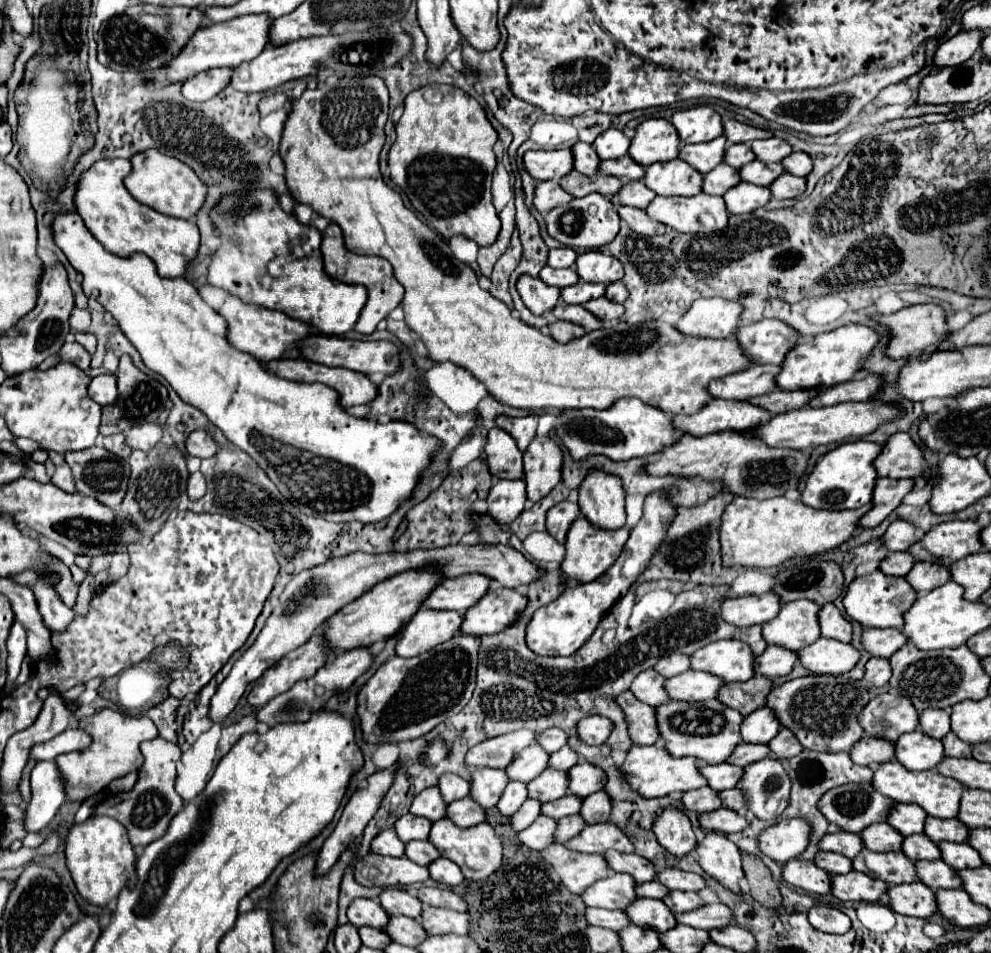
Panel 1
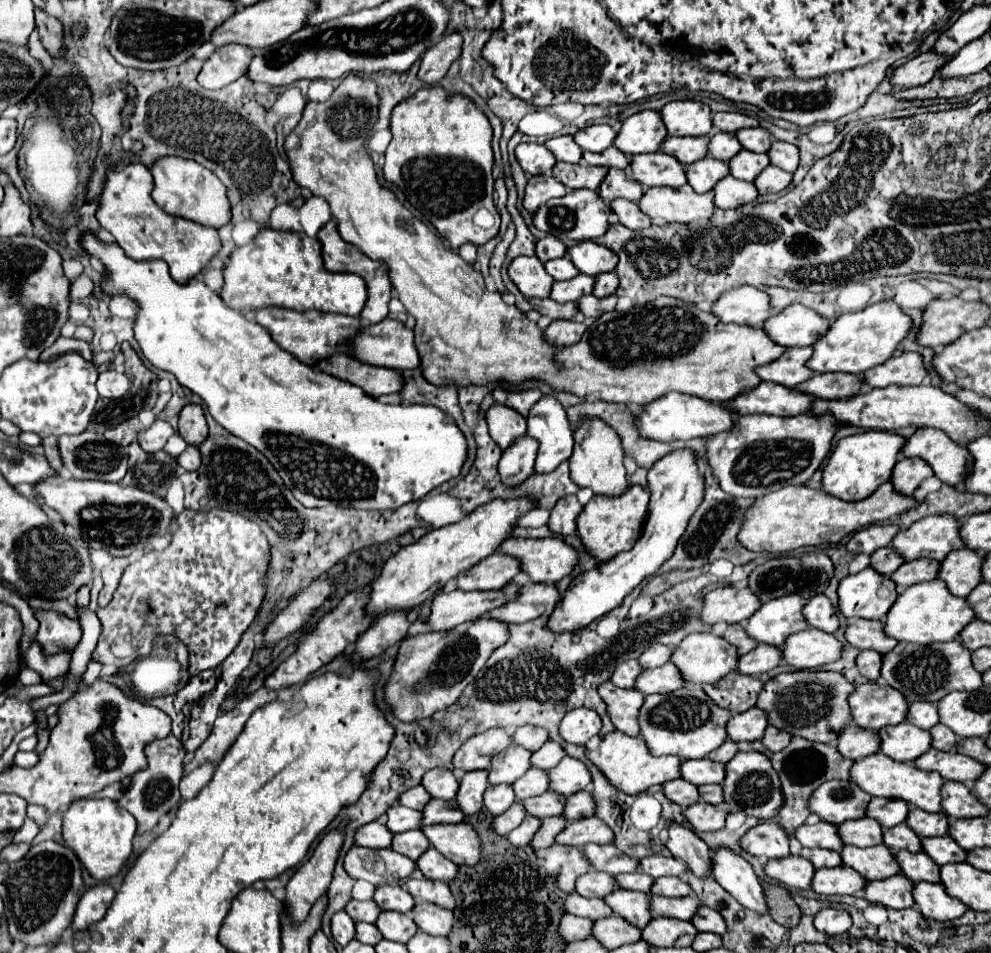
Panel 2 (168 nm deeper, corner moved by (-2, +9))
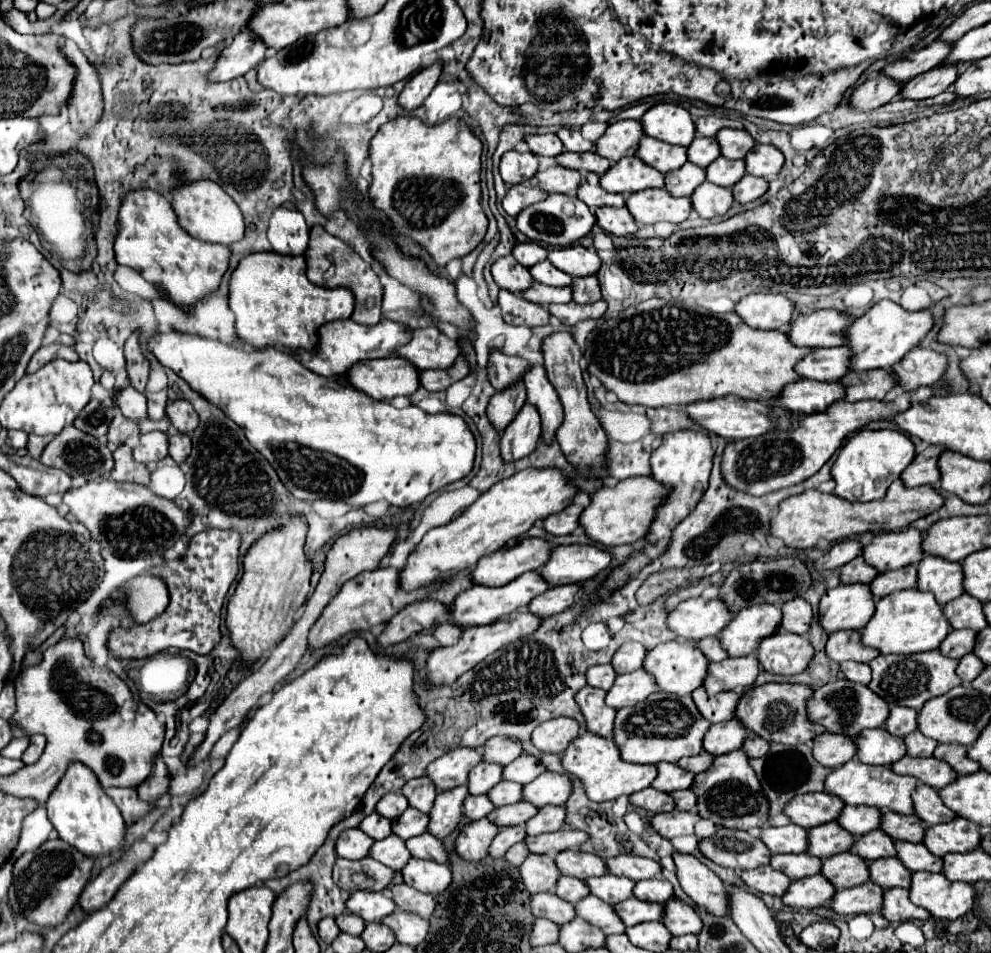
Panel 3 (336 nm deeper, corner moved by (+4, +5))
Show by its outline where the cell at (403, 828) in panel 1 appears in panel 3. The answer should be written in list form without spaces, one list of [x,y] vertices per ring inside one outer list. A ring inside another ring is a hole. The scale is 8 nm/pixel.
[[[372,812],[370,816],[366,816],[360,826],[358,826],[364,834],[368,834],[370,838],[374,840],[382,840],[386,836],[390,836],[390,820],[388,818],[382,818],[380,814]]]

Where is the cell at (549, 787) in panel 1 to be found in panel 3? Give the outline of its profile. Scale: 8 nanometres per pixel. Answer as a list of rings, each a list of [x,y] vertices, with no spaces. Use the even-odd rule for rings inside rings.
[[[498,782],[488,794],[490,802],[498,808],[498,806],[506,806],[506,804],[516,804],[520,802],[520,796],[522,796],[522,786],[516,784],[516,782]]]

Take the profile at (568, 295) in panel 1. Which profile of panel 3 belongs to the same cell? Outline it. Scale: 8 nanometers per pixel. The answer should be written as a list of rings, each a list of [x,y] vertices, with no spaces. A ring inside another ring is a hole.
[[[532,284],[528,290],[522,292],[522,298],[540,304],[540,306],[548,306],[548,304],[556,304],[556,302],[570,302],[572,300],[572,290],[570,286],[566,288],[550,288],[550,286],[542,286],[542,284]]]

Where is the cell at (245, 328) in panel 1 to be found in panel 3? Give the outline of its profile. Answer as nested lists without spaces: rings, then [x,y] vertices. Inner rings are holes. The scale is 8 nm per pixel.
[[[386,318],[374,326],[356,324],[354,320],[336,320],[330,324],[324,324],[318,334],[320,334],[320,344],[316,352],[298,352],[296,356],[306,368],[316,370],[316,374],[322,374],[322,376],[346,374],[350,366],[354,366],[356,362],[392,356],[400,346],[404,346],[412,338],[410,326],[394,320],[386,320]]]

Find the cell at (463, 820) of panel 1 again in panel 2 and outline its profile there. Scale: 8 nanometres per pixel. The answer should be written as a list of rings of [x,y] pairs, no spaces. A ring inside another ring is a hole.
[[[430,800],[422,810],[422,824],[456,824],[464,822],[464,812],[456,806],[454,800]]]

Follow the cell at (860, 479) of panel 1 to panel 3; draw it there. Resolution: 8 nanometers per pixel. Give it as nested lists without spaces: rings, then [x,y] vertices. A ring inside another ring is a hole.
[[[860,430],[840,450],[832,476],[836,480],[834,494],[850,502],[872,502],[886,496],[888,486],[900,478],[904,468],[914,460],[916,448],[900,430]]]

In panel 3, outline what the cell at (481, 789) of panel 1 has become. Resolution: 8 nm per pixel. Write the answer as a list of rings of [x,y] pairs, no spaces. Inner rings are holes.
[[[458,786],[454,790],[448,790],[446,794],[438,794],[434,800],[434,806],[430,810],[430,824],[428,824],[428,832],[442,840],[444,836],[448,836],[460,822],[462,818],[462,802],[468,796],[466,786]]]

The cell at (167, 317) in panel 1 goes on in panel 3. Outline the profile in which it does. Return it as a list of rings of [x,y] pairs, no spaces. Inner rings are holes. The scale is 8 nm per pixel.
[[[176,330],[156,334],[150,338],[148,348],[166,368],[172,368],[184,378],[192,390],[200,392],[216,406],[222,406],[222,410],[244,428],[248,442],[274,466],[284,486],[300,500],[314,502],[322,498],[338,498],[354,506],[388,500],[392,506],[406,508],[422,502],[446,484],[462,480],[472,470],[476,440],[462,416],[448,412],[428,414],[418,406],[394,408],[390,402],[374,400],[352,386],[342,386],[334,378],[304,368],[298,358],[276,348],[254,350],[246,344],[238,348]],[[362,428],[388,432],[362,432]]]

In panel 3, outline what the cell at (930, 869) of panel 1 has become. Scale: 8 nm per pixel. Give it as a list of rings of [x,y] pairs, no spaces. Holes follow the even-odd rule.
[[[878,858],[868,862],[870,882],[882,886],[882,888],[894,888],[892,882],[910,882],[910,870],[898,862],[898,858]]]

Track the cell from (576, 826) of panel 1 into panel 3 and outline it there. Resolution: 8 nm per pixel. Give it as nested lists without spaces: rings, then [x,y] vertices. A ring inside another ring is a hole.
[[[516,844],[516,846],[512,846],[512,848],[504,854],[504,860],[506,860],[508,864],[512,864],[512,866],[520,866],[520,862],[522,862],[528,854],[530,854],[530,852],[526,852],[526,846]]]

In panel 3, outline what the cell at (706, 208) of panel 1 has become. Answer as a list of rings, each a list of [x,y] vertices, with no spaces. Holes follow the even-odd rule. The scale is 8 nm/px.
[[[664,188],[640,190],[630,194],[626,198],[626,208],[634,216],[634,220],[642,224],[656,224],[662,220],[678,224],[692,212],[690,198],[674,198]]]

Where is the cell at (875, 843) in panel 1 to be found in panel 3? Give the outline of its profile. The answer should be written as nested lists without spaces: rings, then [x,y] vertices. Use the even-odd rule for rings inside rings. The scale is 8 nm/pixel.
[[[828,822],[822,826],[816,826],[814,830],[808,830],[808,850],[806,854],[816,856],[816,858],[828,858],[840,852],[848,852],[850,846],[854,844],[854,836],[838,822]]]

